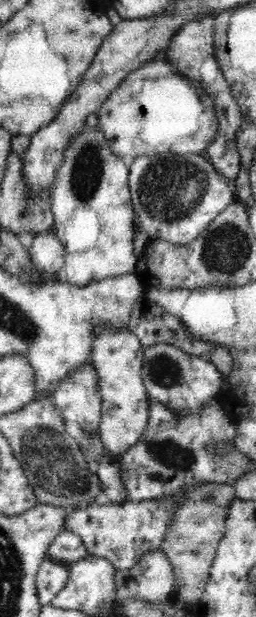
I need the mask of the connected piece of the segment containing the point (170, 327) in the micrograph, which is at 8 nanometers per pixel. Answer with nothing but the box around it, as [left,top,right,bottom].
[129,294,214,358]

